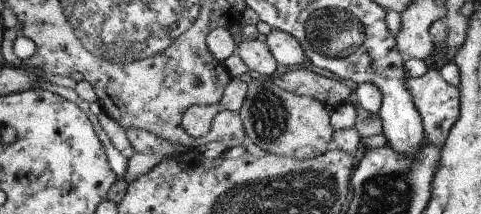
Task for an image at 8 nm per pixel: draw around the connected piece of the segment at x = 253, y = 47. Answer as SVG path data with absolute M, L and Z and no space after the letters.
M241 36L241 41L237 44L238 57L246 65L250 72L257 72L259 75L271 75L276 71L276 62L264 42L260 40L246 40Z

